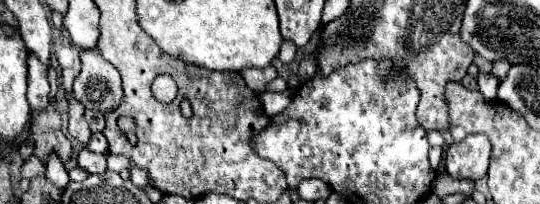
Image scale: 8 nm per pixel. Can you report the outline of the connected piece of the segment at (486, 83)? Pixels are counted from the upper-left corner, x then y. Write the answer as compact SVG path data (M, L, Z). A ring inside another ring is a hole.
M479 72L477 77L478 90L483 94L487 102L495 101L497 99L497 92L499 88L499 81L496 77L488 77L490 73Z

